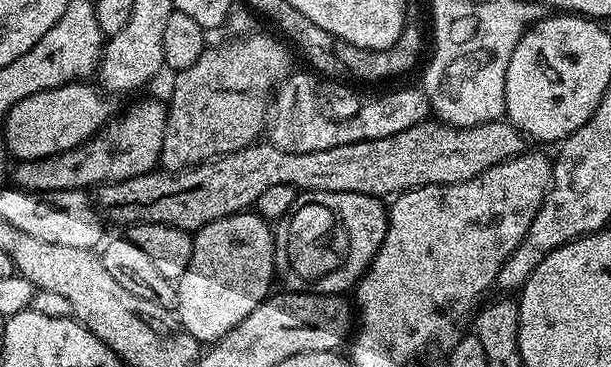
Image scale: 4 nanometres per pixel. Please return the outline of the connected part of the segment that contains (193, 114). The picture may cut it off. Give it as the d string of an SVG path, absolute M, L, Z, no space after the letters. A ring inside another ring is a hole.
M250 34L247 38L234 38L223 46L207 45L196 64L173 75L174 87L170 90L170 98L168 97L164 144L160 159L163 171L189 170L201 162L209 162L211 158L255 145L263 137L268 126L270 103L275 89L286 81L292 70L290 54L286 51L287 43L281 37L278 38L273 38L270 34Z

